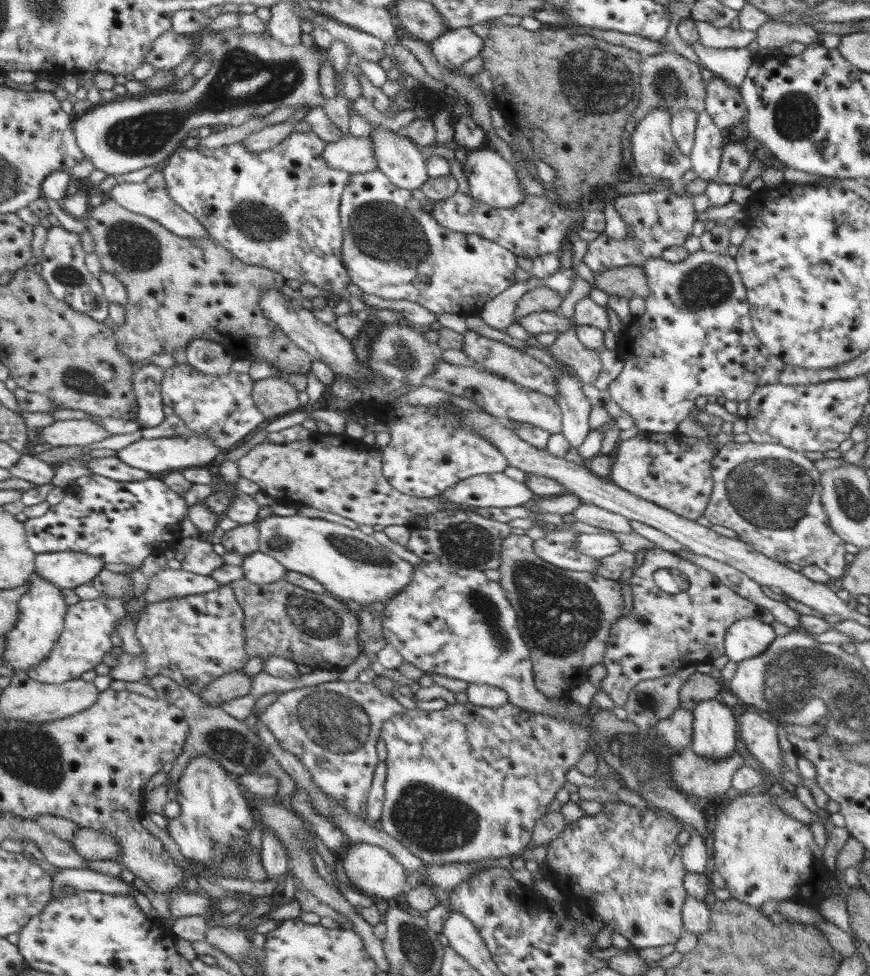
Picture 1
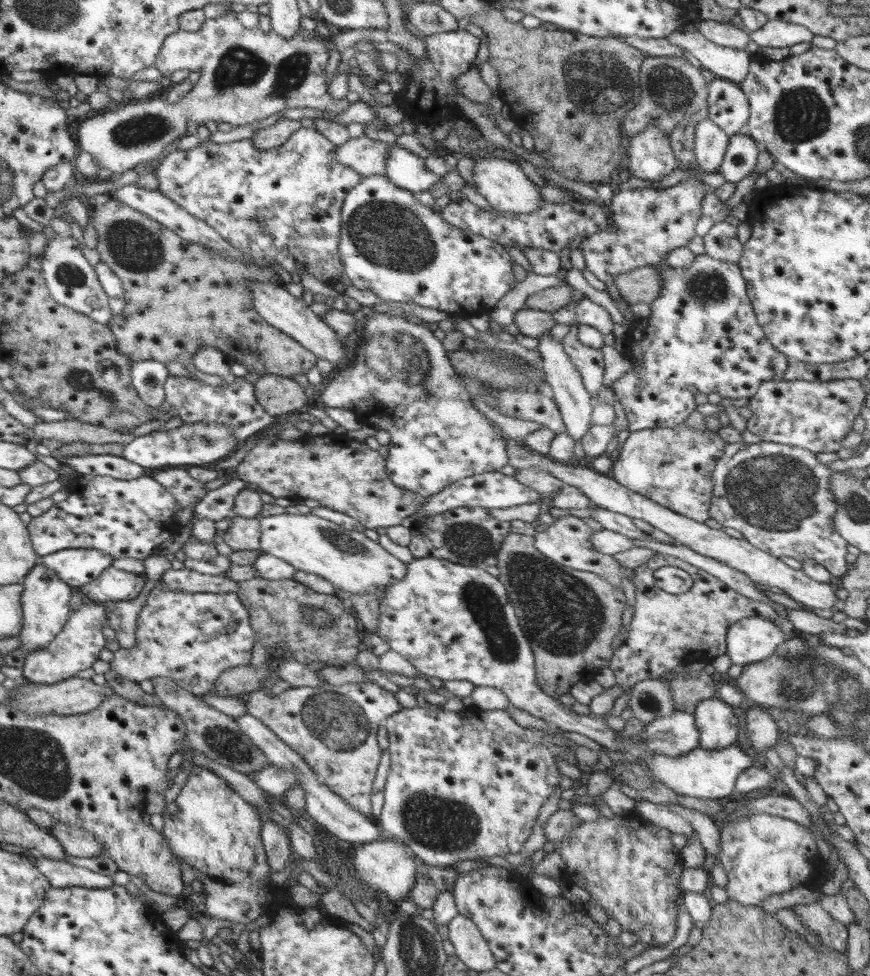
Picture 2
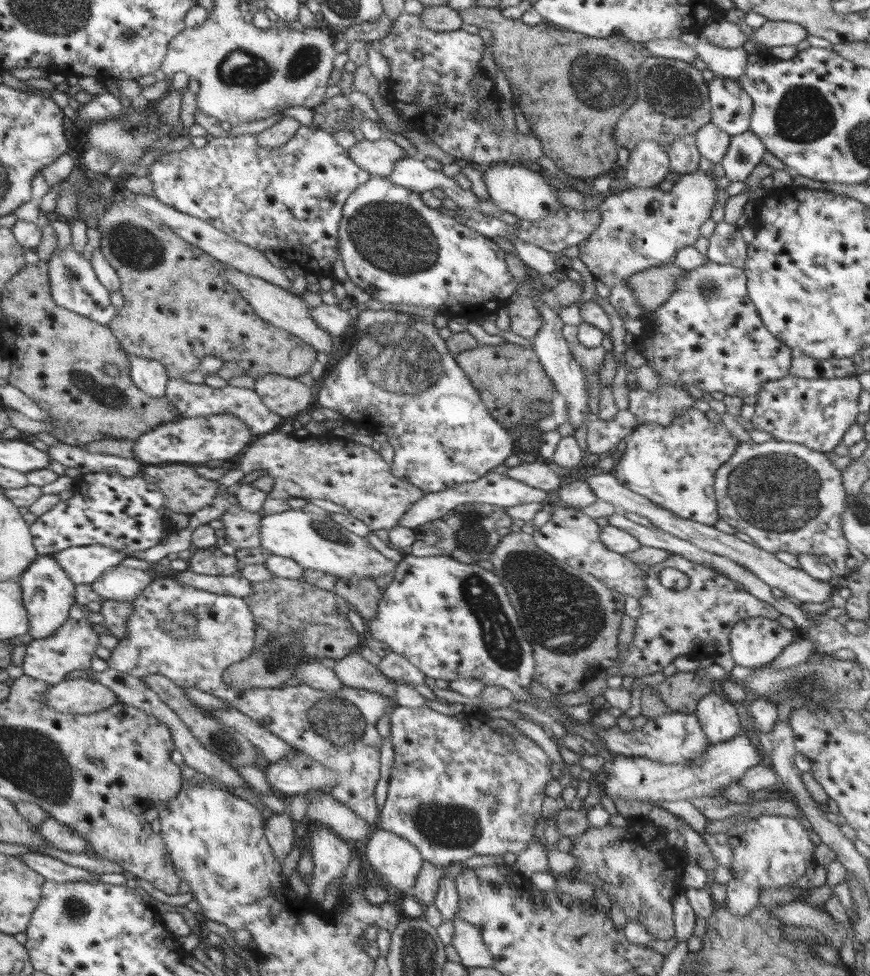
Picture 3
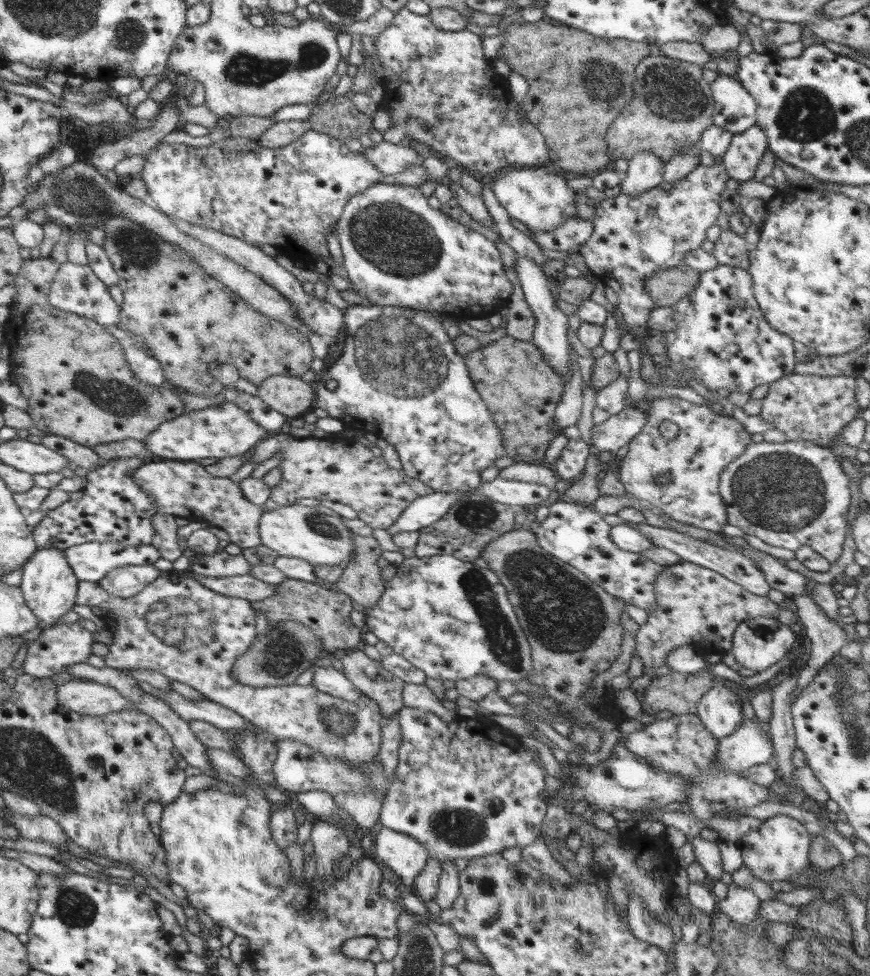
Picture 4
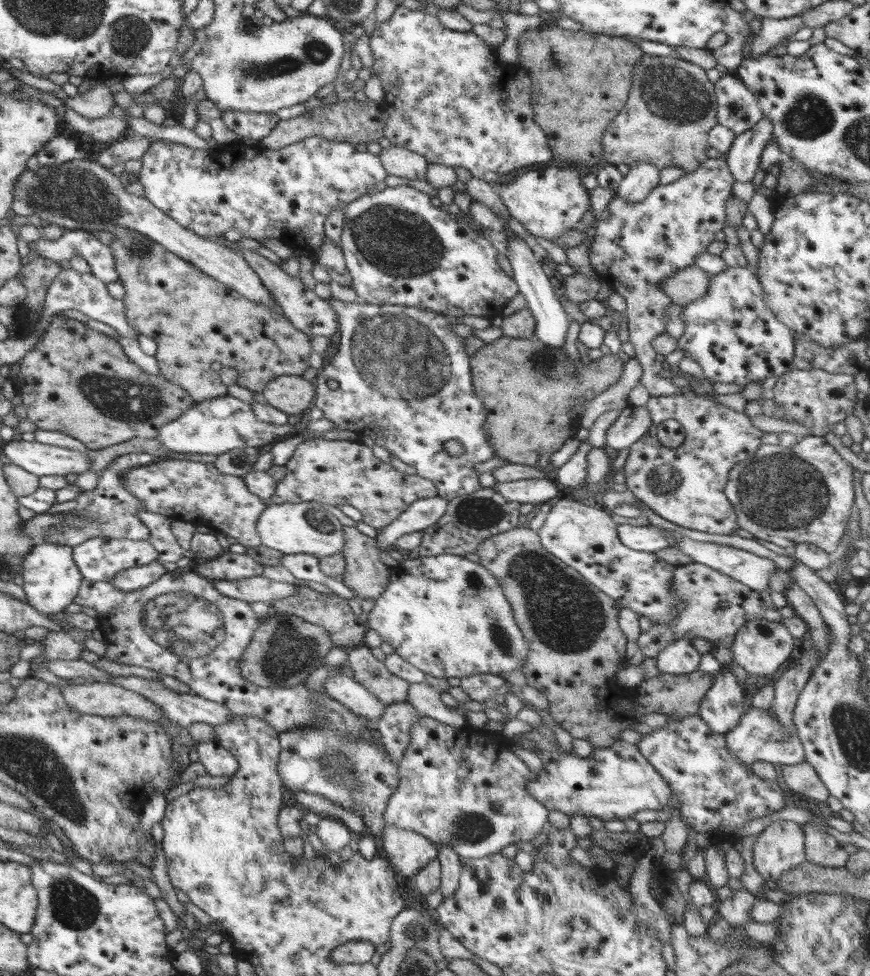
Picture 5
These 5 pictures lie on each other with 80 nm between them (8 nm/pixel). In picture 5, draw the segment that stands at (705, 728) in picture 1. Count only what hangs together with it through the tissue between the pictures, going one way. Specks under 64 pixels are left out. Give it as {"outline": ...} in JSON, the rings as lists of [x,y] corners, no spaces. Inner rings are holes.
{"outline":[[[720,671],[714,675],[712,686],[700,703],[698,716],[718,734],[725,735],[741,719],[744,691],[731,671]]]}

